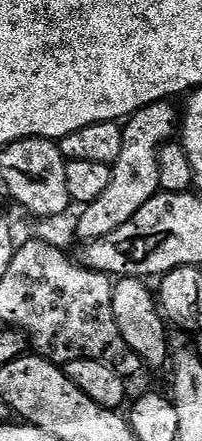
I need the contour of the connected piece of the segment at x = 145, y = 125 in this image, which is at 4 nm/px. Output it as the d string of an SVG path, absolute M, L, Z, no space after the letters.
M164 101L142 107L122 124L123 140L121 141L121 157L111 167L111 180L109 189L97 197L97 201L86 204L75 223L75 231L80 235L80 240L90 241L100 239L113 229L121 229L145 201L160 194L159 189L159 151L162 147L176 138L177 128L181 119L177 114L174 102Z

